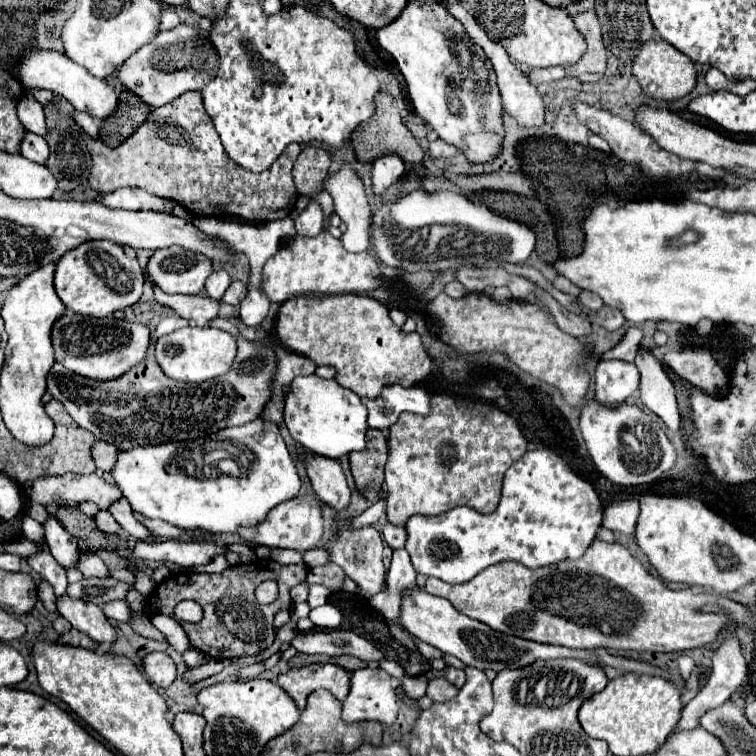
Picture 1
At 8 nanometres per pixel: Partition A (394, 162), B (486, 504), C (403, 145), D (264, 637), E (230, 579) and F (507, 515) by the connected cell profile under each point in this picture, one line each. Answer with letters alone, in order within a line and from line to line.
A
B
C
D E
F

